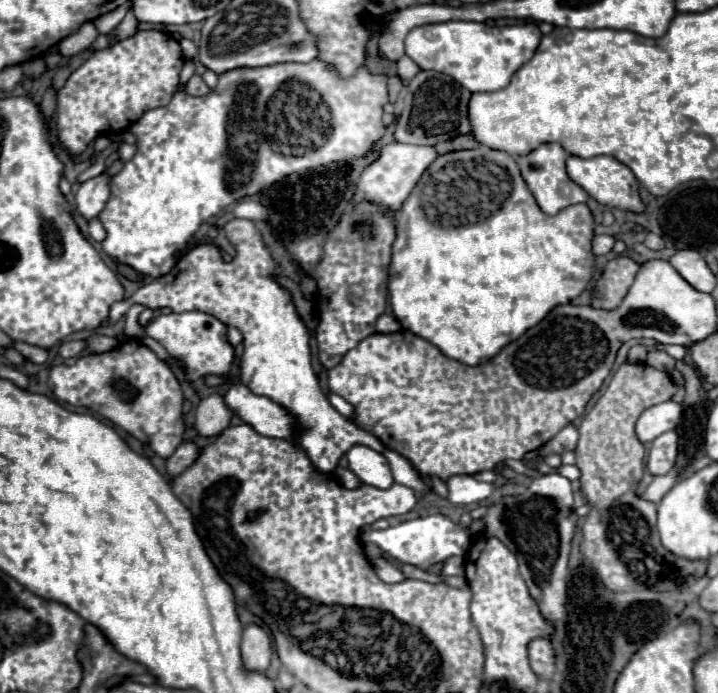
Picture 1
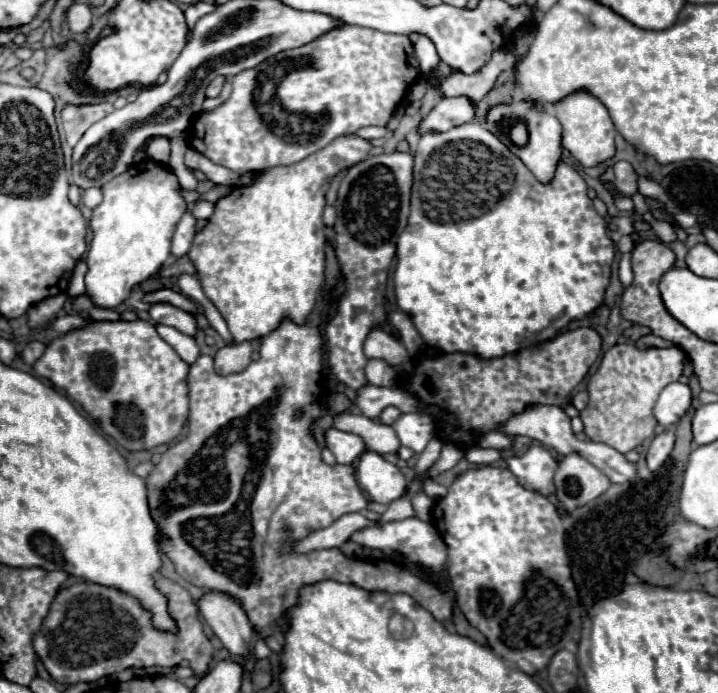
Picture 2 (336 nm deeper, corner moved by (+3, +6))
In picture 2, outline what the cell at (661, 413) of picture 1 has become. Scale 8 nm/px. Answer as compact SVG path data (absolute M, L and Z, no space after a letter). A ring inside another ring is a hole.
M682 382L668 384L660 392L660 398L654 406L654 418L658 420L658 424L662 424L662 426L676 424L688 410L690 398L692 398L692 392L690 392L688 384L682 384Z

